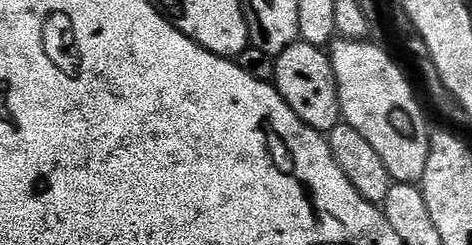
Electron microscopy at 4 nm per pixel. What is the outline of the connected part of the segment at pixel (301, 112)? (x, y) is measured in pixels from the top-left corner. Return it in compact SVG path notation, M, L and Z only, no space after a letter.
M302 40L286 46L273 62L273 85L305 125L320 132L329 132L340 125L339 85L330 57L320 47Z

